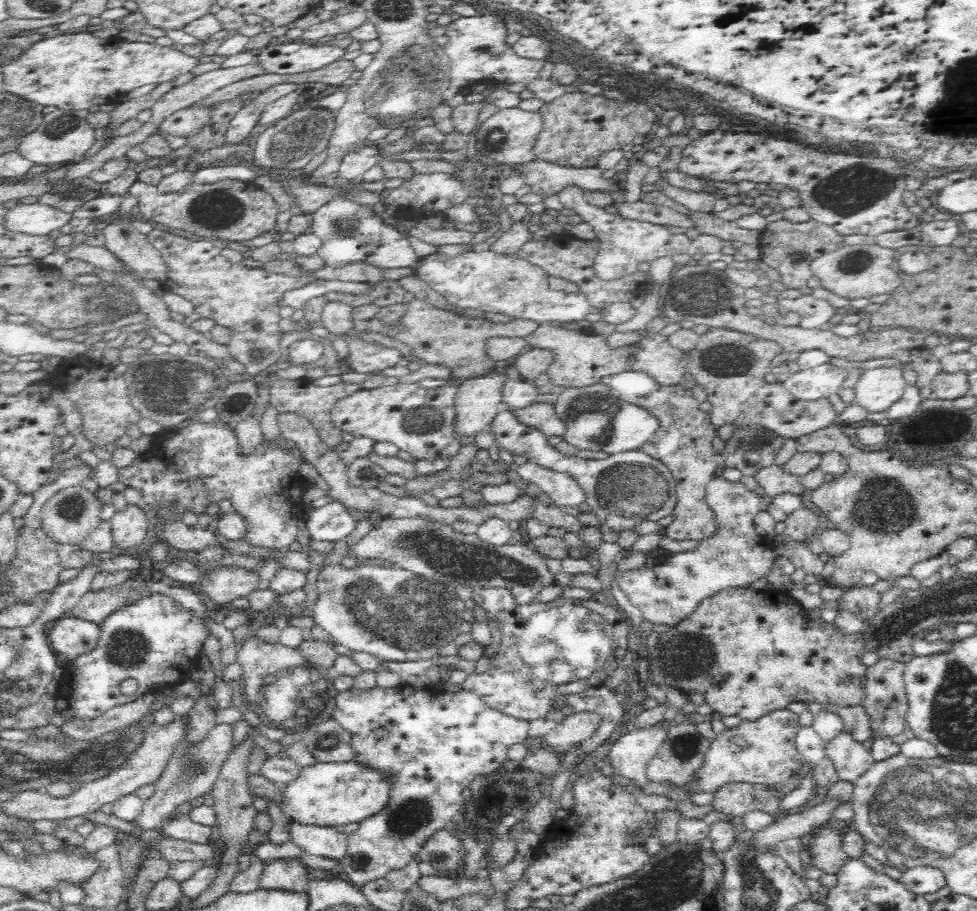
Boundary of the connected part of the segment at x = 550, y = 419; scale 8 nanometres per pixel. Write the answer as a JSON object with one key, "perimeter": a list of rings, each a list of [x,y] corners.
{"perimeter":[[[532,403],[524,408],[511,408],[514,416],[548,436],[564,436],[566,423],[558,418],[553,404]]]}

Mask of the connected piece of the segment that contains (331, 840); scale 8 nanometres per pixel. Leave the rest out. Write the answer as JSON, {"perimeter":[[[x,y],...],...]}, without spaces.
{"perimeter":[[[290,824],[287,831],[291,842],[300,847],[304,854],[321,856],[342,861],[347,858],[348,837],[335,827]]]}

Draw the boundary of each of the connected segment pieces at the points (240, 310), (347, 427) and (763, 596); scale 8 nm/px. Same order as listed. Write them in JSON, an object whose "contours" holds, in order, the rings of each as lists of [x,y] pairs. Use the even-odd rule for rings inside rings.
{"contours":[[[[154,229],[147,235],[147,242],[162,256],[168,270],[166,291],[182,296],[194,304],[196,317],[208,318],[218,326],[230,328],[234,332],[229,356],[244,364],[245,375],[256,378],[270,364],[286,359],[279,347],[284,332],[279,327],[282,319],[278,300],[288,290],[303,288],[315,282],[315,276],[287,276],[286,274],[255,271],[248,266],[231,264],[224,252],[228,242],[220,239],[193,242],[170,232]]],[[[399,382],[394,386],[380,386],[374,390],[360,390],[338,400],[331,410],[336,428],[352,436],[367,436],[375,442],[391,442],[399,450],[406,450],[414,459],[434,460],[452,458],[458,453],[462,436],[453,430],[455,410],[453,398],[457,388],[448,382],[440,388],[425,390],[417,383]]],[[[744,586],[722,590],[708,598],[704,598],[687,619],[681,620],[676,626],[670,627],[666,632],[659,634],[658,650],[647,655],[647,661],[649,662],[648,679],[652,684],[656,684],[656,686],[661,687],[663,690],[677,688],[688,694],[693,691],[700,692],[704,694],[705,703],[711,707],[714,715],[717,717],[740,716],[743,721],[754,722],[756,719],[762,718],[762,716],[770,714],[774,710],[785,710],[794,702],[801,702],[802,704],[820,703],[822,705],[828,703],[838,707],[861,705],[862,699],[865,697],[863,684],[865,672],[867,671],[867,666],[861,661],[865,653],[861,632],[842,636],[832,623],[824,621],[822,617],[810,621],[803,612],[803,607],[790,594],[775,588],[757,591],[749,586]]]]}

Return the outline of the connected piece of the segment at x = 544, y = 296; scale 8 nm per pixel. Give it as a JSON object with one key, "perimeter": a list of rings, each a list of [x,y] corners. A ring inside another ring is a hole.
{"perimeter":[[[492,250],[466,252],[459,256],[435,253],[422,258],[420,262],[414,275],[458,310],[478,309],[488,315],[501,313],[508,318],[553,325],[580,323],[591,310],[591,305],[582,292],[567,294],[550,289],[546,271],[516,255],[498,255]]]}

